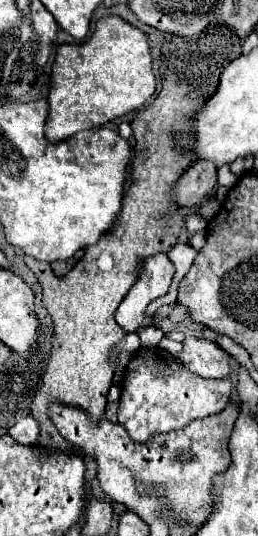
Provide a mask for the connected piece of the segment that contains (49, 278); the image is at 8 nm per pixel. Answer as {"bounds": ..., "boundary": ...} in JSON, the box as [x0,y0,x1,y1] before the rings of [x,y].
{"bounds":[24,26,240,498],"boundary":[[[216,26],[214,30],[206,30],[200,36],[186,38],[186,40],[180,36],[170,36],[170,40],[166,40],[162,44],[162,54],[160,54],[158,74],[162,78],[162,90],[154,98],[154,102],[148,108],[140,110],[136,114],[136,118],[132,120],[134,138],[136,138],[134,160],[132,160],[134,180],[132,180],[130,190],[124,196],[122,212],[116,222],[116,228],[110,234],[102,236],[98,244],[88,246],[84,258],[64,278],[56,278],[50,264],[34,260],[30,256],[24,258],[26,266],[38,276],[38,280],[44,288],[44,306],[54,320],[50,362],[42,376],[42,386],[30,404],[30,414],[34,420],[38,420],[38,426],[40,426],[38,444],[42,448],[50,448],[52,452],[56,452],[56,450],[74,452],[84,458],[84,462],[86,462],[86,476],[84,476],[86,478],[86,484],[84,484],[86,498],[90,498],[90,486],[92,486],[92,480],[96,478],[96,462],[94,462],[92,454],[84,454],[84,450],[80,450],[78,446],[70,446],[70,442],[60,436],[60,432],[56,430],[56,426],[52,426],[52,420],[48,418],[48,406],[52,402],[60,402],[64,406],[82,408],[96,420],[100,420],[104,416],[104,406],[107,404],[106,396],[110,384],[112,384],[112,376],[114,376],[112,352],[118,346],[118,342],[126,336],[126,332],[114,320],[116,308],[122,302],[122,298],[128,294],[128,290],[134,286],[134,282],[138,280],[136,270],[142,268],[142,262],[148,256],[168,252],[174,244],[178,244],[178,236],[182,234],[182,224],[184,224],[184,220],[182,220],[184,212],[180,206],[176,206],[176,202],[172,198],[172,186],[196,162],[196,152],[192,152],[196,146],[196,138],[192,134],[192,118],[198,112],[198,108],[212,96],[212,92],[216,92],[222,70],[238,56],[240,56],[240,38],[234,32],[230,32],[230,28],[226,28],[226,26]]]}

